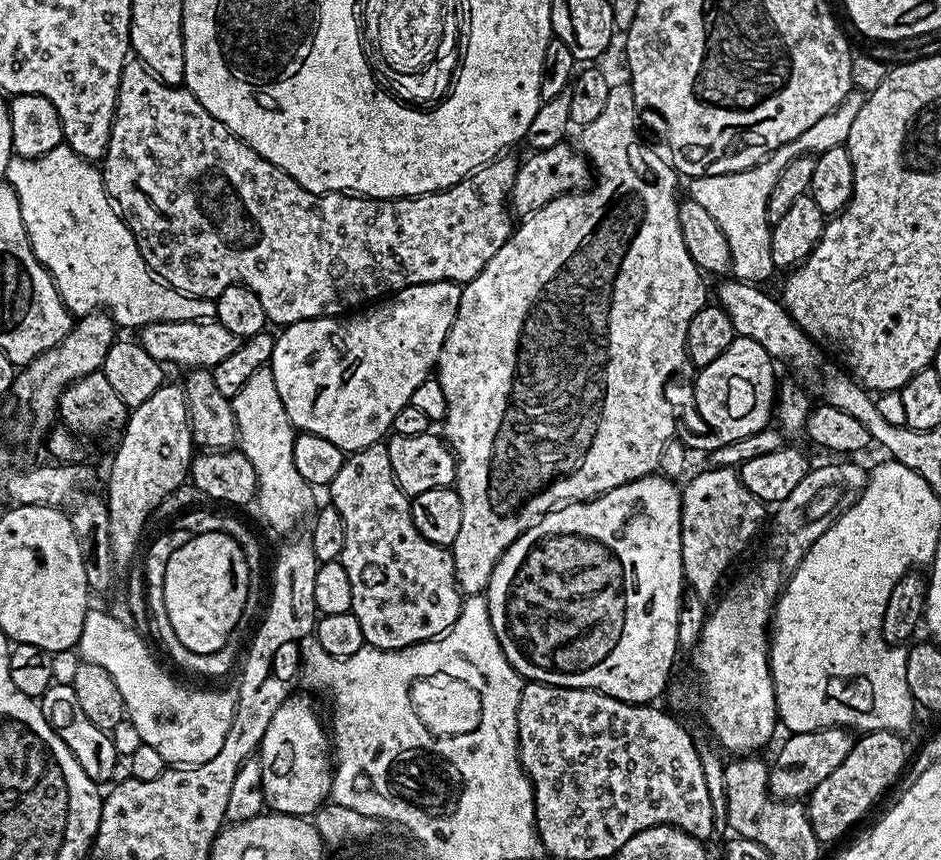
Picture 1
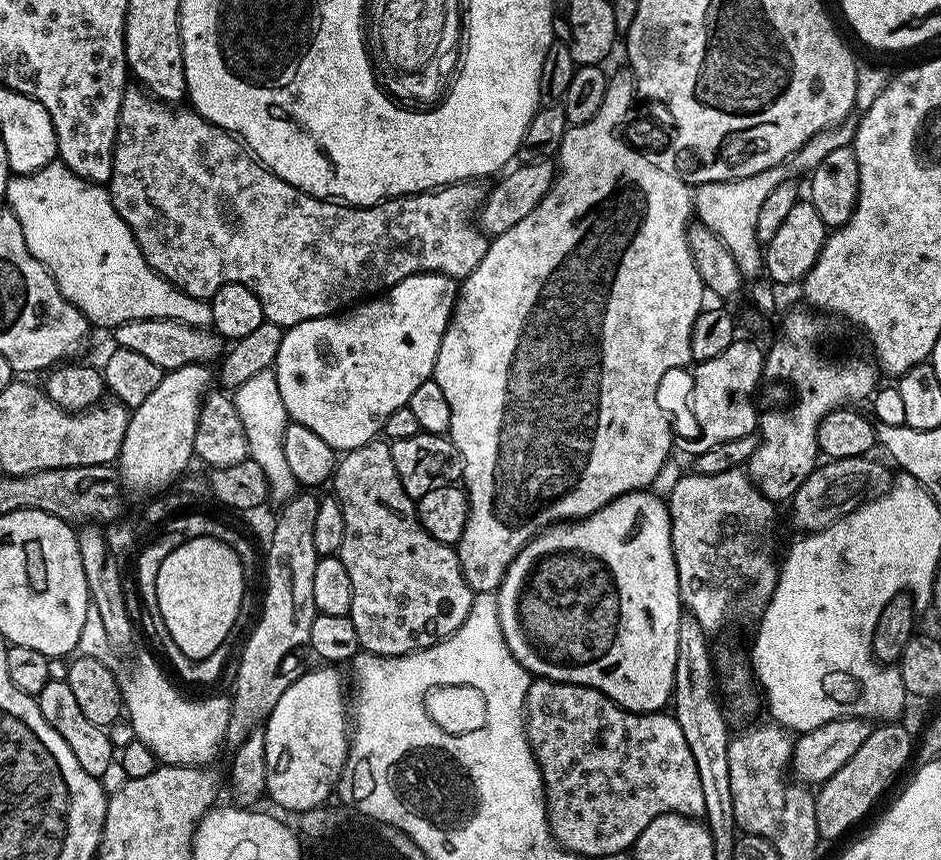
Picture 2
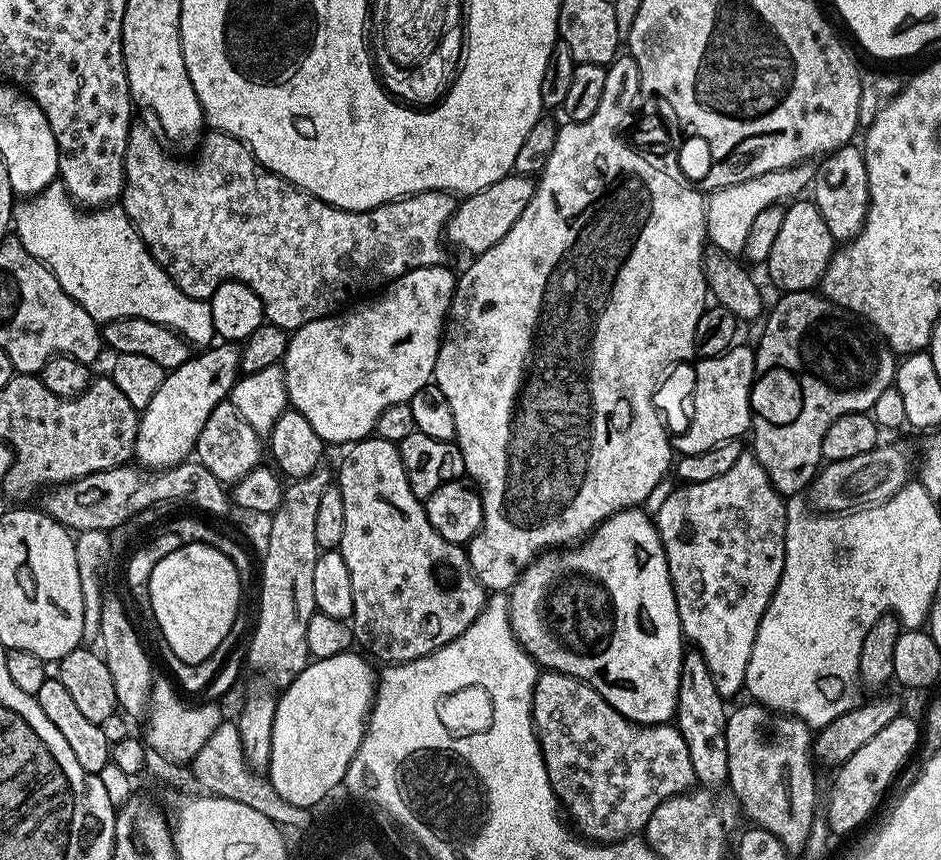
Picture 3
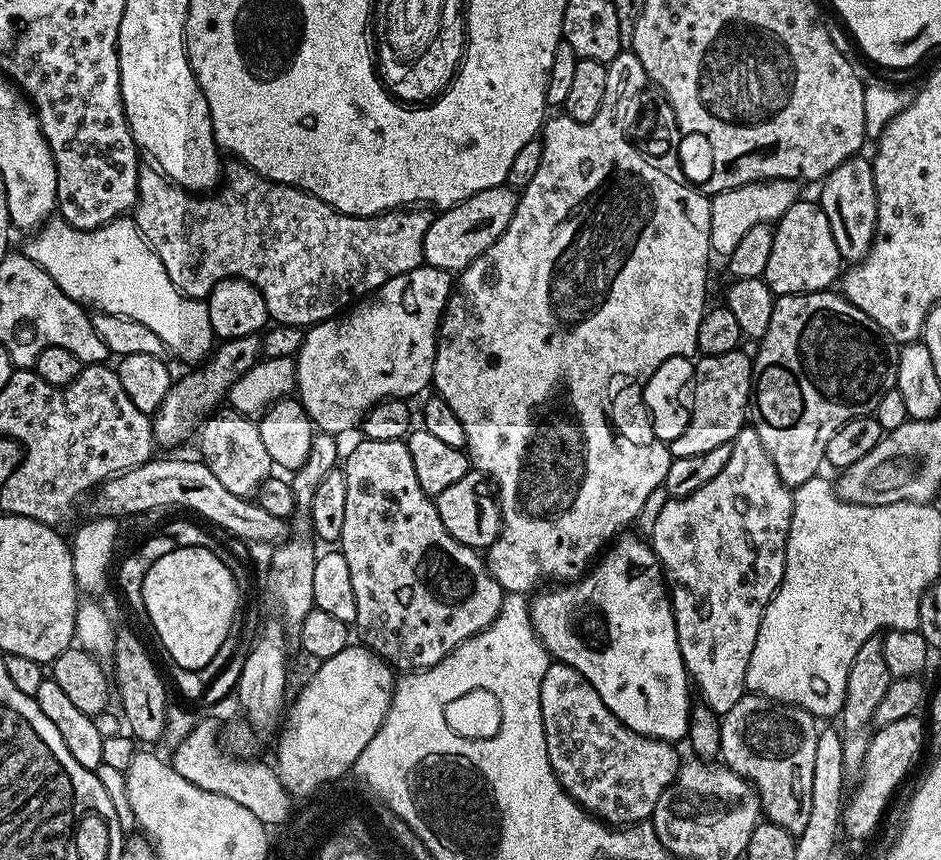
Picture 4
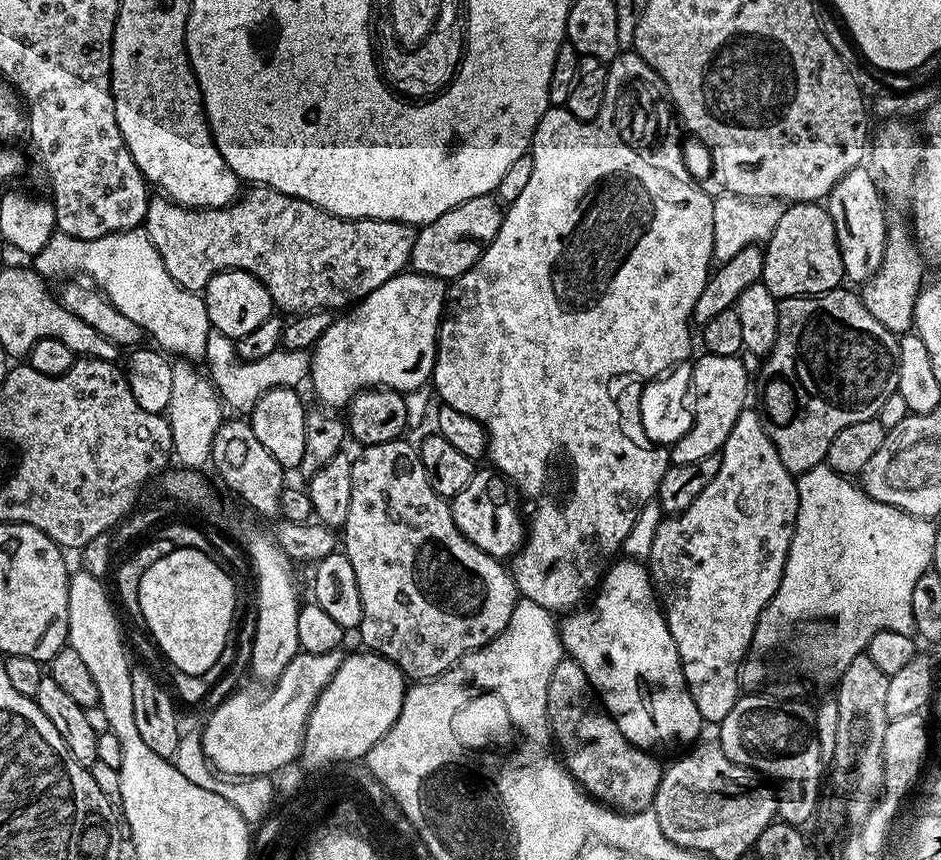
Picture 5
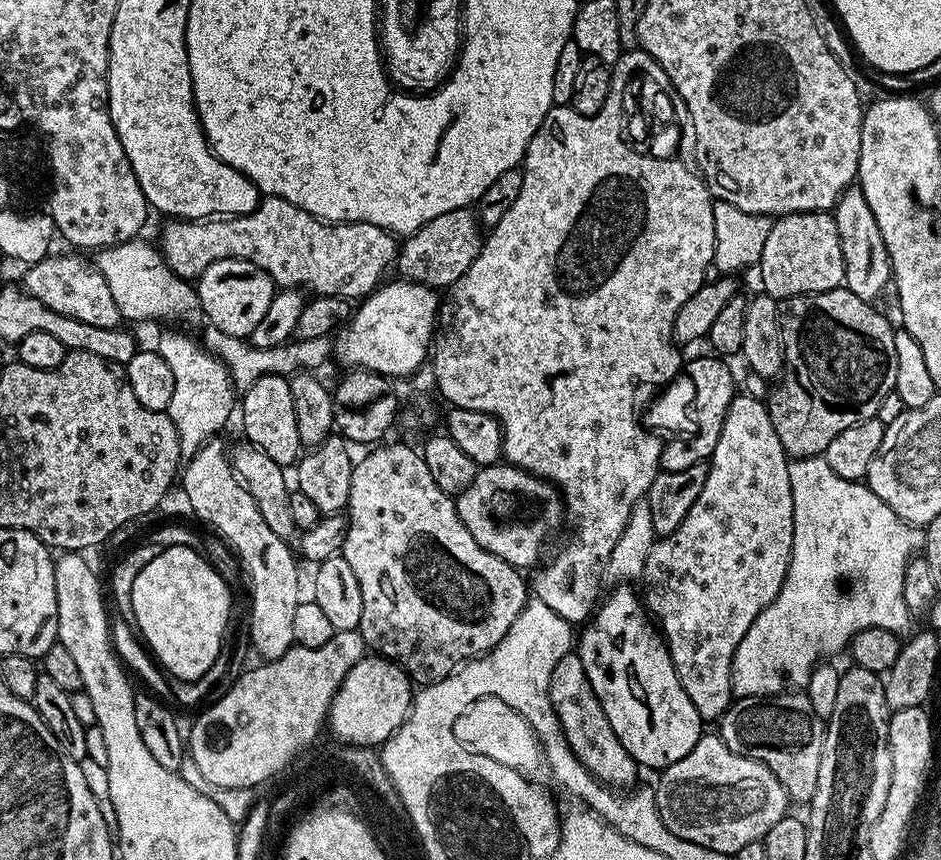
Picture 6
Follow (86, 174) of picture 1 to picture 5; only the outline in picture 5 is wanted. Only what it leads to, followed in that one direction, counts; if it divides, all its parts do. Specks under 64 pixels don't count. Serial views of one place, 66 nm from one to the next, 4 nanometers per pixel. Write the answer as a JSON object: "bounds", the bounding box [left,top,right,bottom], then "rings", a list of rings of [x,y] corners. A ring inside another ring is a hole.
{"bounds":[34,228,214,362],"rings":[[[132,228],[128,232],[106,234],[97,240],[74,238],[70,234],[57,231],[50,238],[50,242],[46,242],[46,246],[42,246],[42,250],[36,253],[34,268],[45,278],[51,278],[51,276],[72,278],[75,277],[72,276],[75,272],[85,272],[89,276],[87,279],[104,293],[106,299],[118,311],[126,314],[130,322],[139,326],[141,333],[148,335],[149,332],[157,340],[155,343],[165,353],[189,362],[203,361],[206,354],[206,338],[214,330],[204,305],[204,297],[199,292],[186,290],[181,284],[174,282],[174,278],[170,278],[170,270],[166,270],[158,250],[154,250],[154,242],[150,242],[148,233],[140,228]]]}

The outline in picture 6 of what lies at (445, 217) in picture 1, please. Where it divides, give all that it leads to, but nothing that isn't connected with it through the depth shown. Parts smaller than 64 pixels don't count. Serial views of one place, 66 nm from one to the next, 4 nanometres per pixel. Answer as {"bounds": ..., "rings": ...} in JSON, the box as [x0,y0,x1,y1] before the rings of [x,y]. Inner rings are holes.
{"bounds":[159,196,398,302],"rings":[[[264,196],[260,205],[245,216],[206,220],[172,218],[165,224],[168,225],[160,232],[159,251],[175,276],[189,282],[195,281],[214,262],[238,258],[254,262],[277,289],[295,288],[316,296],[343,296],[352,302],[367,296],[385,279],[384,271],[395,265],[398,255],[397,237],[385,228],[319,220],[294,206],[294,202],[277,196]]]}

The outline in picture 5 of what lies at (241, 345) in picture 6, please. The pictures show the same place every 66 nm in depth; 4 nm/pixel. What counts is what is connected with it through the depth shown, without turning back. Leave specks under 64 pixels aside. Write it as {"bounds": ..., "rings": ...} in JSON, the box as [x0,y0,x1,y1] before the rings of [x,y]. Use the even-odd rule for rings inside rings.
{"bounds":[203,330,312,414],"rings":[[[215,330],[206,338],[206,354],[203,363],[208,364],[207,375],[219,391],[219,398],[227,407],[233,408],[233,413],[248,414],[258,398],[266,394],[271,388],[301,387],[300,383],[307,381],[312,367],[312,358],[307,351],[290,350],[283,346],[276,349],[274,354],[266,354],[266,358],[254,358],[241,361],[236,355],[236,346],[233,337]]]}

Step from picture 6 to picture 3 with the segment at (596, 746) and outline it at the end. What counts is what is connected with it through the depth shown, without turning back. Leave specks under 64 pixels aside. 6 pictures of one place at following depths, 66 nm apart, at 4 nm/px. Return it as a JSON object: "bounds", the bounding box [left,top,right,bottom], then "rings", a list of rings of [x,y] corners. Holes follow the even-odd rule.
{"bounds":[532,670,697,844],"rings":[[[544,670],[537,675],[532,721],[536,723],[536,738],[540,741],[546,774],[556,799],[575,831],[589,842],[616,844],[643,833],[650,814],[654,814],[662,802],[689,791],[697,783],[690,751],[679,728],[671,723],[636,724],[627,720],[598,690],[570,674]]]}

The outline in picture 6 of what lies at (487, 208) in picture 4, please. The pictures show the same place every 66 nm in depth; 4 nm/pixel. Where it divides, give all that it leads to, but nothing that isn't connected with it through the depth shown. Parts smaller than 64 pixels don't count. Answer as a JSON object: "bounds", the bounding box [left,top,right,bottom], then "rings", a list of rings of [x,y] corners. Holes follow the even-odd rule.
{"bounds":[395,207,485,290],"rings":[[[471,207],[450,210],[450,214],[438,214],[426,226],[413,232],[399,245],[395,267],[400,268],[399,275],[415,284],[425,284],[433,290],[447,290],[452,287],[466,270],[478,258],[485,237],[480,236],[482,225],[477,213]]]}

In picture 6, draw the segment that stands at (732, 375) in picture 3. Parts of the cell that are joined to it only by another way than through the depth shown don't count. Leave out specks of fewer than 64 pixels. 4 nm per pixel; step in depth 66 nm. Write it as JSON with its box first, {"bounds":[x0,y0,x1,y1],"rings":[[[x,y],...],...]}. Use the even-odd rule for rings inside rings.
{"bounds":[660,354,738,471],"rings":[[[715,354],[707,355],[696,356],[686,364],[686,375],[693,380],[696,387],[694,413],[697,430],[687,439],[672,438],[665,443],[660,455],[660,466],[663,471],[686,470],[686,466],[705,463],[711,457],[714,446],[718,442],[718,434],[722,434],[722,422],[730,410],[730,402],[738,395],[736,380],[732,377],[731,370],[724,365],[727,363]]]}

